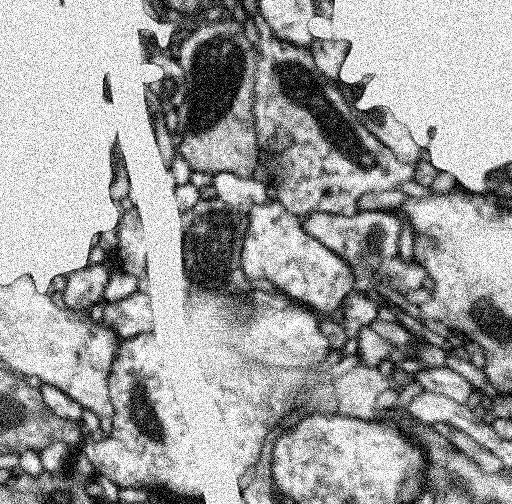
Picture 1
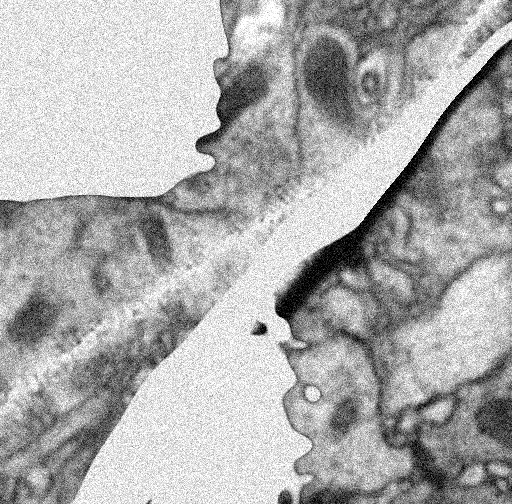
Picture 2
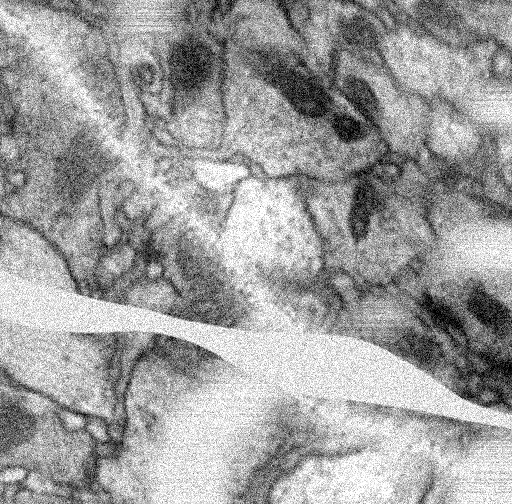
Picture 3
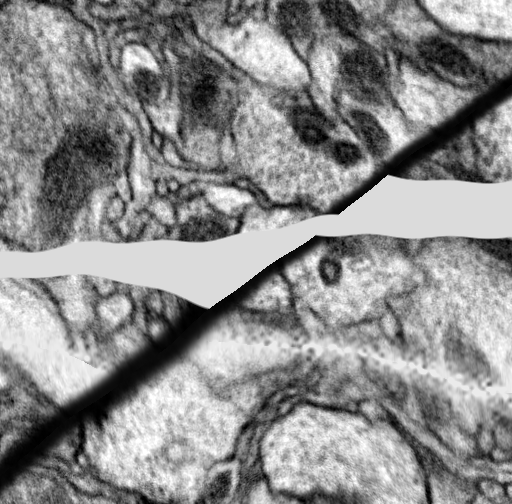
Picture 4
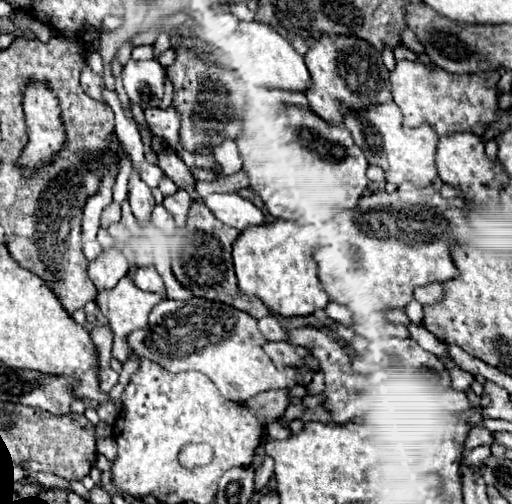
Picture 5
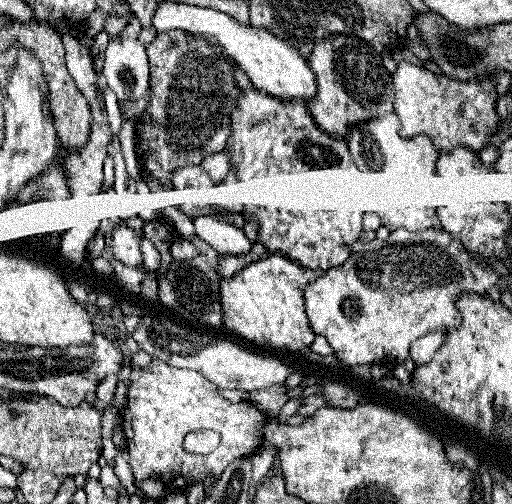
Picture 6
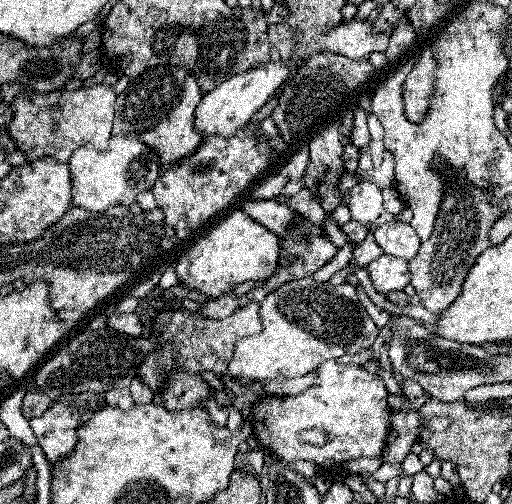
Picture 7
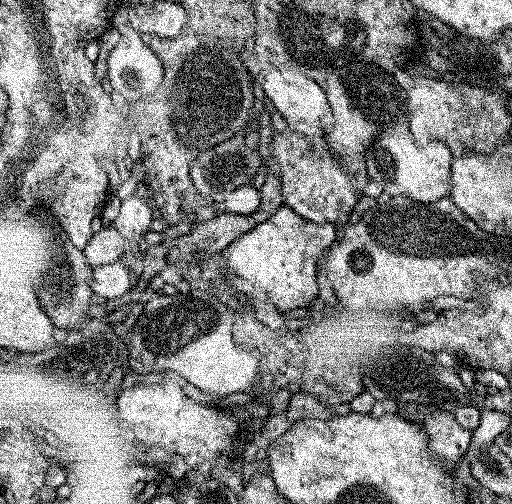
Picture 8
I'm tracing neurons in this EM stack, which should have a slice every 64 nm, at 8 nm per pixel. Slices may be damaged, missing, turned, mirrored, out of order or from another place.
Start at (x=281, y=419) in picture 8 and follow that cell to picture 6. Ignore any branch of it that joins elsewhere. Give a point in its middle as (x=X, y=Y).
(x=314, y=403)

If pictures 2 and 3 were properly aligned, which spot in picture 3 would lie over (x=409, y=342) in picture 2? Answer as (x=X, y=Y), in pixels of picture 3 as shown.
(x=94, y=357)

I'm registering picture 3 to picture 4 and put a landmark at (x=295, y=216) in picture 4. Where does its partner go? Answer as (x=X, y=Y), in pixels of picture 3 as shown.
(x=292, y=185)

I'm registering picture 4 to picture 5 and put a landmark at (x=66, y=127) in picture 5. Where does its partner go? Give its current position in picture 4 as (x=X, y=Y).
(x=58, y=99)

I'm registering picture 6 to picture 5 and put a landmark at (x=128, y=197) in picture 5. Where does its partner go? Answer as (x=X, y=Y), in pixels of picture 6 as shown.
(x=113, y=229)

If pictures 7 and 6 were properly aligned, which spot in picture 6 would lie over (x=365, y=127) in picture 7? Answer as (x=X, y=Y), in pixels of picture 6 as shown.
(x=120, y=158)

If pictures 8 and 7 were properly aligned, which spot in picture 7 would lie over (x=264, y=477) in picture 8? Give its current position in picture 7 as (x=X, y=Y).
(x=240, y=469)

